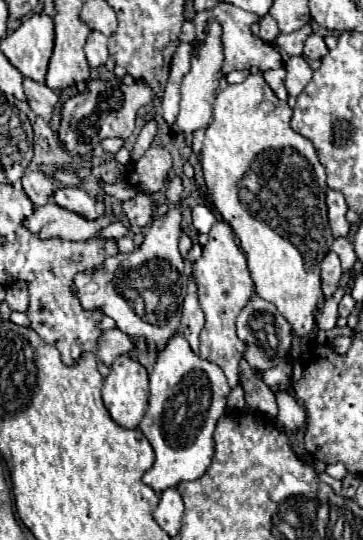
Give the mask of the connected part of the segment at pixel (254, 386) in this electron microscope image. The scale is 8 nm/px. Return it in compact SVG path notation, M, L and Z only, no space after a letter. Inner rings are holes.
M246 359L240 361L240 375L242 375L240 383L242 383L244 391L246 391L246 403L250 407L262 411L270 419L276 419L278 405L276 405L274 393L270 391L270 387L262 379L256 379L254 377L254 371L250 369L250 365L248 365Z

